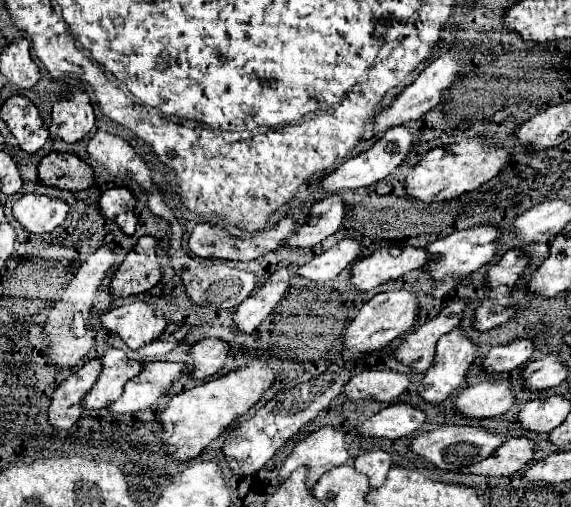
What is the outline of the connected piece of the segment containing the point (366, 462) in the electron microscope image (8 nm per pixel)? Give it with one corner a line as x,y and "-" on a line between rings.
365,451
355,459
353,465
359,473
365,473
369,477
371,489
377,489
385,481
385,475
391,467
391,455
385,451

